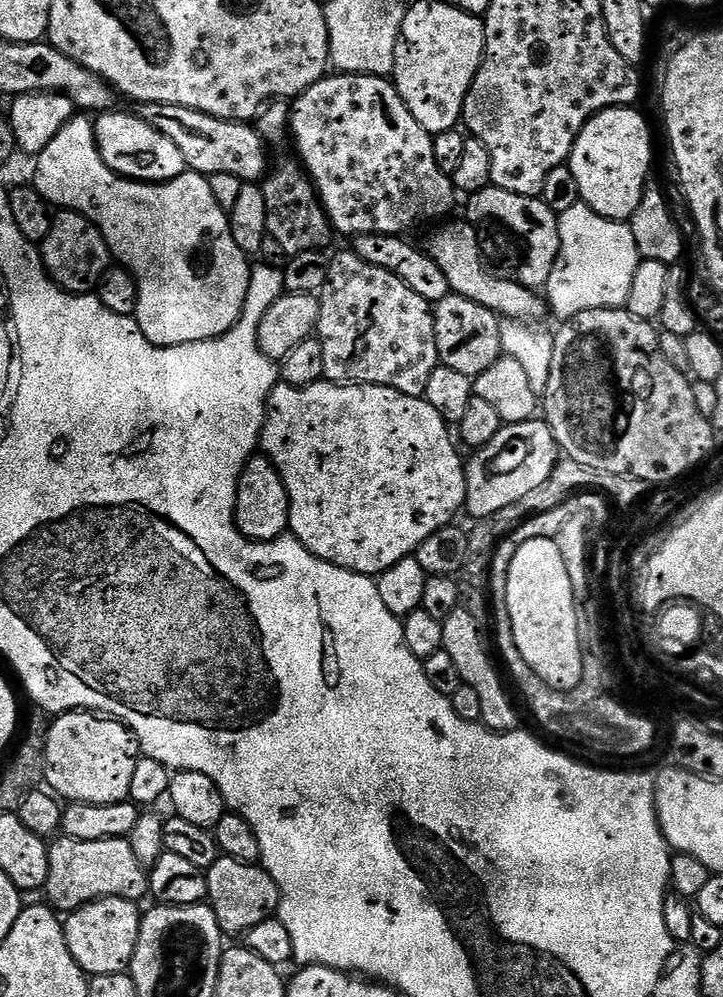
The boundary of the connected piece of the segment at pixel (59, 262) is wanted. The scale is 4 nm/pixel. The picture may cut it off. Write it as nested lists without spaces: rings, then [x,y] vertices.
[[[60,210],[53,215],[50,234],[39,245],[44,268],[65,292],[88,294],[99,285],[104,271],[110,267],[108,244],[98,226],[82,214]]]

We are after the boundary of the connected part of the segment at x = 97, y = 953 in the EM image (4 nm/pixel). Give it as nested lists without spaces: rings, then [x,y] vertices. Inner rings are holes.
[[[106,896],[103,900],[83,904],[63,921],[64,937],[70,954],[85,974],[89,977],[98,974],[118,974],[131,965],[142,931],[140,907],[135,900]]]

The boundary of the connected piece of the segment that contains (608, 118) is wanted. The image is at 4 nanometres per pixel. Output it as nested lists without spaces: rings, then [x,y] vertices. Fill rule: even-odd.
[[[635,107],[607,108],[592,116],[578,134],[570,167],[578,182],[580,199],[611,220],[631,221],[652,168],[652,132],[648,120]]]

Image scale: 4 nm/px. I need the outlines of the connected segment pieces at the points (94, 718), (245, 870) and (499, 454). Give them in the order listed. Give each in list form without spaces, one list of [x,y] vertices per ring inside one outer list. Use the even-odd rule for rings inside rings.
[[[83,710],[62,712],[53,720],[56,721],[46,728],[48,741],[44,759],[44,780],[49,784],[47,787],[64,802],[90,805],[125,803],[130,794],[134,766],[138,766],[142,755],[140,743],[136,740],[135,734],[129,730],[128,725],[121,724],[115,718],[105,718],[95,712]]]
[[[221,855],[212,868],[207,869],[208,898],[212,904],[211,915],[218,922],[225,937],[243,937],[258,922],[269,919],[277,911],[280,903],[280,890],[272,880],[271,872],[264,871],[259,863],[243,864],[234,858]]]
[[[540,418],[504,424],[486,446],[475,449],[471,456],[472,461],[469,459],[466,464],[464,508],[476,522],[506,510],[506,506],[514,506],[526,494],[541,488],[562,460],[552,427]]]

